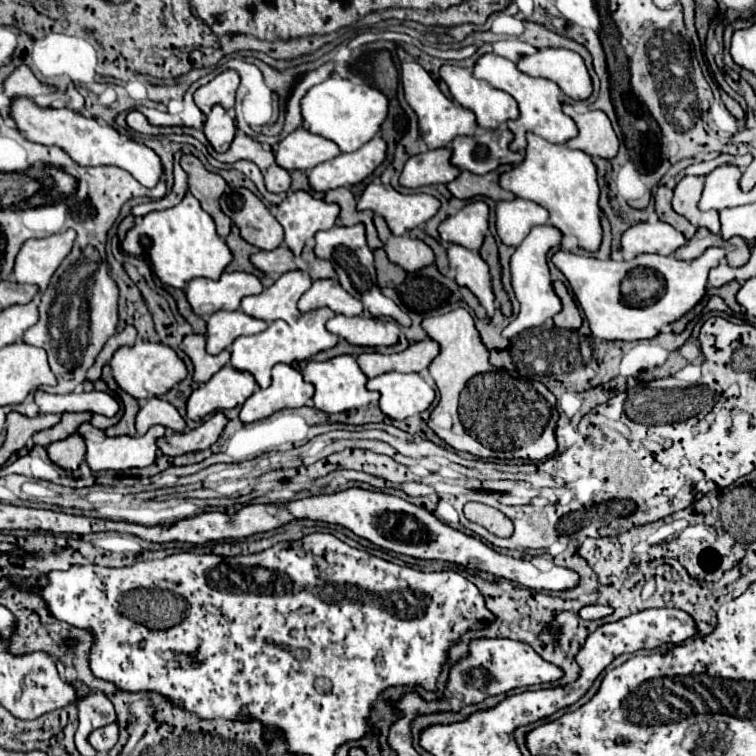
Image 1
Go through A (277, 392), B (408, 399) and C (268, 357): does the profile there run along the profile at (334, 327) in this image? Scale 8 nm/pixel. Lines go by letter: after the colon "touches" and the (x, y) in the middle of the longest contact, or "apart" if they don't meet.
A: apart
B: apart
C: touches (329, 330)

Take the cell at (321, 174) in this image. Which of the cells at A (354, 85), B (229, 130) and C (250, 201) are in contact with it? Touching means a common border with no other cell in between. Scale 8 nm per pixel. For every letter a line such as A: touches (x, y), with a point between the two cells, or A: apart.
A: touches (360, 146)
B: apart
C: apart

